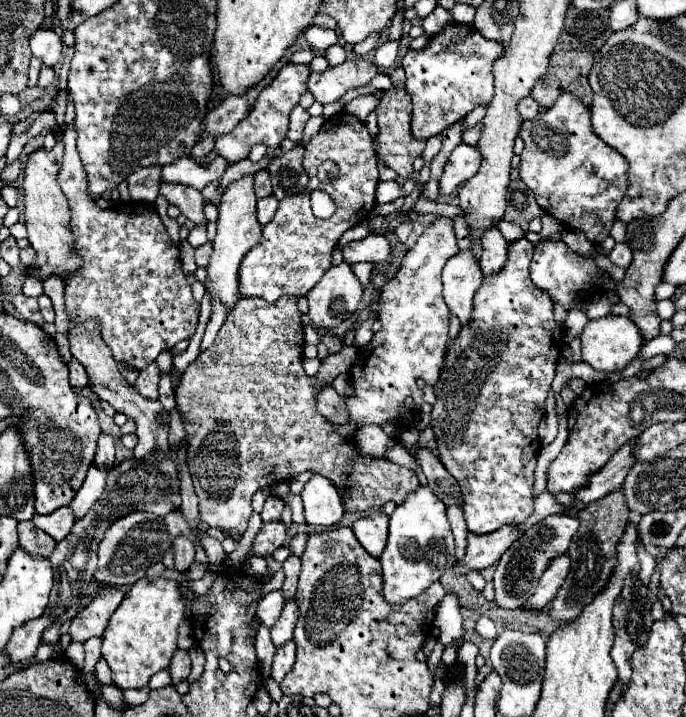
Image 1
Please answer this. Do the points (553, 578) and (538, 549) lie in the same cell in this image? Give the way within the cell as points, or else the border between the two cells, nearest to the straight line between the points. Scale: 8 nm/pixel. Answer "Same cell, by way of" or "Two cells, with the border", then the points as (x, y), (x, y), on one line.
Two cells, with the border (524, 607), (535, 593), (539, 580), (548, 570), (551, 562), (555, 558), (561, 557), (561, 554), (568, 553)

